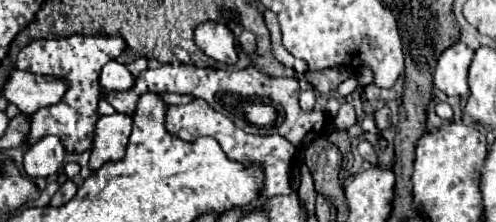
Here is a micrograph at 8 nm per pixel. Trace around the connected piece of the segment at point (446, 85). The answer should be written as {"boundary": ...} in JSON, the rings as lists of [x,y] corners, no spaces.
{"boundary":[[[462,41],[444,49],[436,61],[434,85],[450,97],[452,95],[466,97],[470,93],[466,79],[468,79],[468,67],[472,57],[474,57],[474,51]]]}

